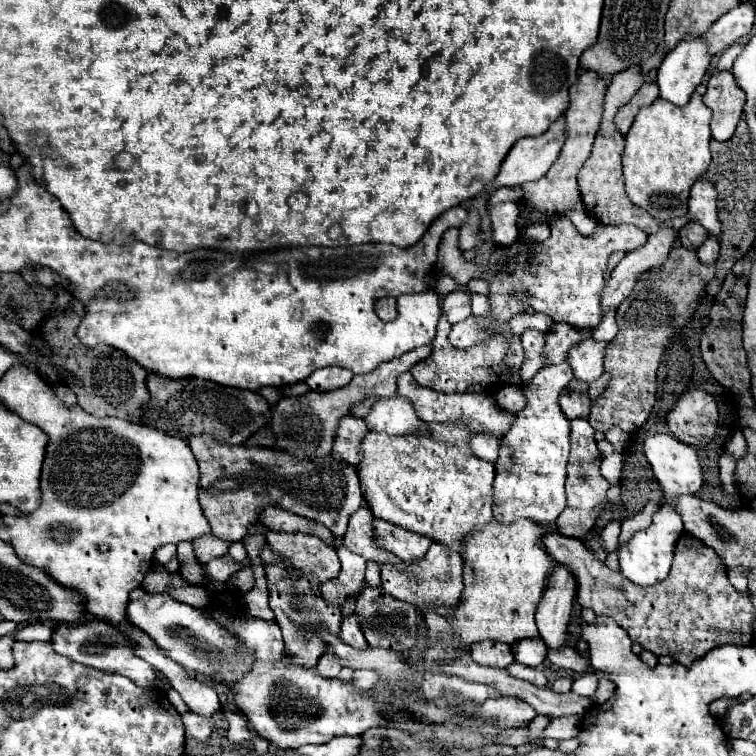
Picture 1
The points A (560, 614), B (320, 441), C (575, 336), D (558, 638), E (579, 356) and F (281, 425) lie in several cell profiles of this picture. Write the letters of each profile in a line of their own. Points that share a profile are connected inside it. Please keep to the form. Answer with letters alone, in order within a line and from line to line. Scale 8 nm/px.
A D
B F
C
E

